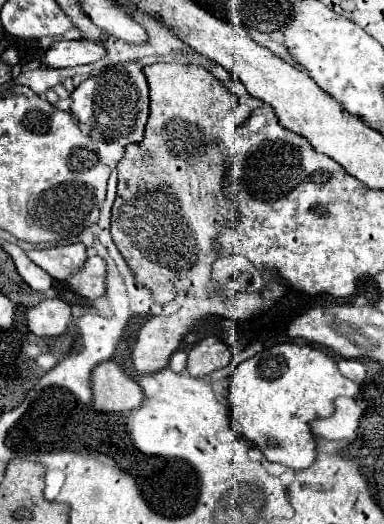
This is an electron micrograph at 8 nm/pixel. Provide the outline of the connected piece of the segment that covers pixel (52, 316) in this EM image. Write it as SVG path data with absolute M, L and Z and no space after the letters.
M61 299L43 301L41 305L29 309L27 317L29 317L29 323L33 325L33 333L39 337L63 335L73 319L71 305Z

